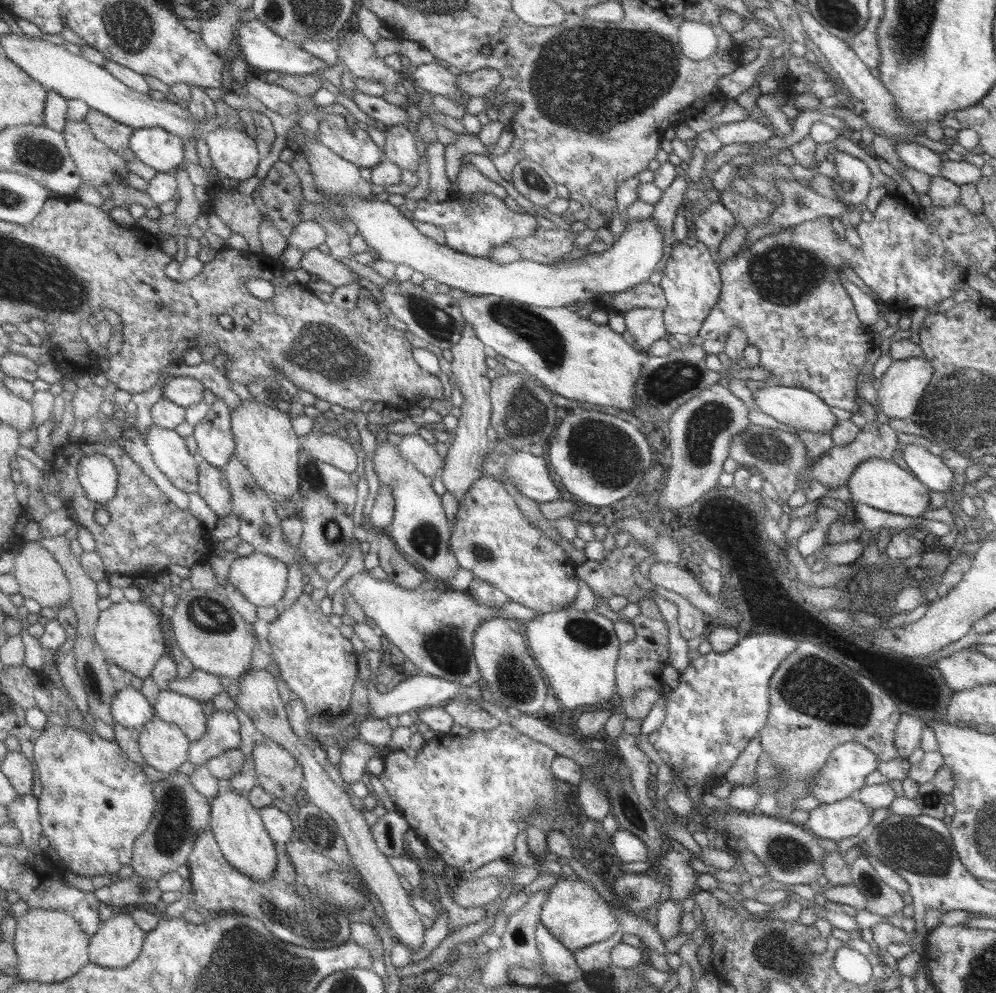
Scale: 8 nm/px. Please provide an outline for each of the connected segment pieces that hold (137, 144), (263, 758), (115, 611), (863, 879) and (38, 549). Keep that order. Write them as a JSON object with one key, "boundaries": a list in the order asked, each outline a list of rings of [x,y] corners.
{"boundaries":[[[[161,127],[136,129],[130,148],[137,161],[167,173],[185,162],[184,139]]],[[[265,738],[251,754],[257,782],[274,798],[292,802],[303,784],[303,766],[284,746]]],[[[125,598],[100,612],[95,641],[103,649],[108,661],[143,679],[152,676],[157,662],[167,652],[167,638],[168,634],[161,634],[159,612],[153,612],[151,605],[143,604],[142,600],[131,602]]],[[[859,855],[852,863],[850,883],[865,897],[865,911],[885,918],[903,909],[901,896],[882,882],[864,856]]],[[[39,541],[24,542],[22,549],[16,554],[15,570],[12,573],[20,584],[20,594],[35,600],[41,607],[61,608],[70,602],[72,583],[65,574],[64,567]]]]}

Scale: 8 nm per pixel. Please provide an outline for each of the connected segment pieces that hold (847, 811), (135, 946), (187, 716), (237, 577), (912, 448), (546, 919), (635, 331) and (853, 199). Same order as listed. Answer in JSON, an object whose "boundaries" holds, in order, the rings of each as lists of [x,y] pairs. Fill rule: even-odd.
{"boundaries":[[[[847,797],[837,802],[817,805],[808,812],[809,818],[803,825],[803,829],[815,838],[832,840],[835,842],[852,836],[866,833],[870,828],[872,808],[867,808],[861,801],[853,797]]],[[[117,911],[93,935],[90,962],[109,969],[126,968],[143,952],[147,936],[131,915]]],[[[165,689],[156,696],[154,709],[157,717],[180,726],[192,742],[207,732],[210,716],[202,701]]],[[[254,551],[233,561],[230,581],[255,607],[268,607],[279,604],[285,596],[288,574],[286,562]]],[[[909,444],[901,452],[907,470],[929,491],[943,493],[953,485],[953,472],[925,447]]],[[[561,875],[557,876],[553,886],[547,888],[547,899],[541,905],[539,921],[555,940],[572,952],[593,942],[607,940],[618,928],[613,910],[593,888],[572,877]]],[[[652,308],[634,310],[633,314],[622,313],[625,332],[633,337],[635,348],[641,352],[642,357],[648,355],[655,341],[666,334],[662,323],[662,311]]],[[[835,152],[833,154],[836,175],[841,181],[833,181],[832,188],[836,198],[851,208],[857,208],[865,200],[869,189],[874,185],[874,180],[869,173],[867,165],[859,159],[847,154]],[[840,184],[847,184],[849,191],[841,191]]]]}

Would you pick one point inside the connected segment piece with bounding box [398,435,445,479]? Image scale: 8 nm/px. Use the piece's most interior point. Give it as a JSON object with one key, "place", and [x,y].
{"place":[417,450]}

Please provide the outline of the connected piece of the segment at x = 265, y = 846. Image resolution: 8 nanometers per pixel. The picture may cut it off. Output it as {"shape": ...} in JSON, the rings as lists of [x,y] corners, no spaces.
{"shape":[[[232,786],[223,793],[217,793],[211,802],[212,826],[210,830],[225,859],[229,860],[229,863],[233,864],[237,870],[245,872],[245,875],[257,882],[271,881],[271,878],[276,877],[276,869],[279,865],[277,850],[280,845],[276,844],[269,835],[260,809],[253,806],[247,797],[234,790]]]}

